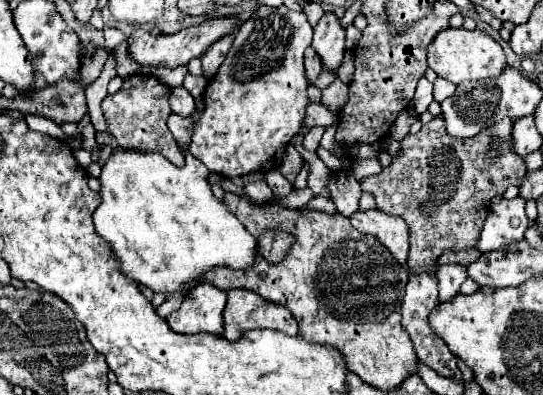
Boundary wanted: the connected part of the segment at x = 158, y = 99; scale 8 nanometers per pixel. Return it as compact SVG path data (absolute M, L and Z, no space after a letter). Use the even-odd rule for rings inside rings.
M132 75L124 81L122 89L116 95L108 95L102 101L104 117L108 121L108 129L118 141L122 151L138 151L138 153L160 153L164 155L172 165L182 167L184 155L178 151L178 143L174 141L172 133L166 127L168 115L172 113L168 97L170 87L156 77L146 75Z

